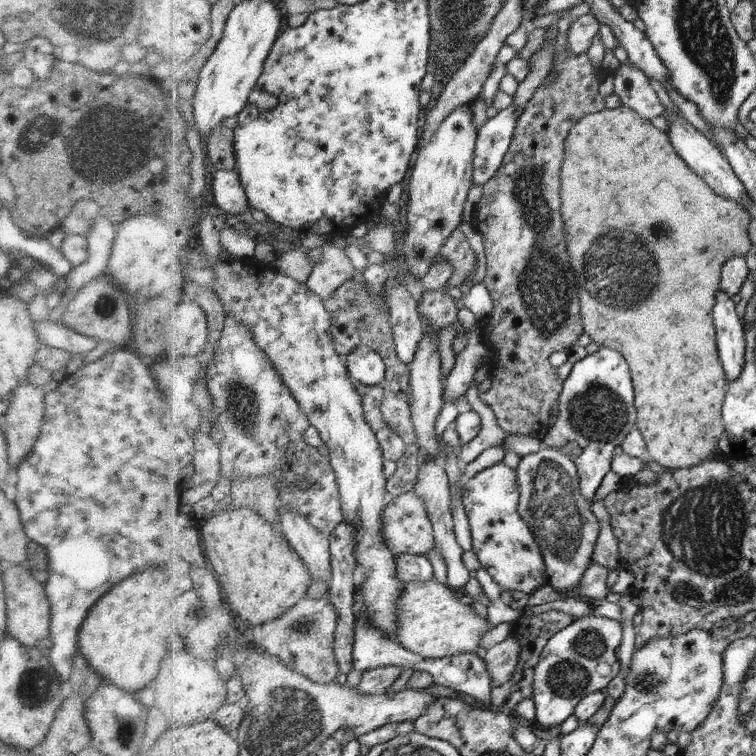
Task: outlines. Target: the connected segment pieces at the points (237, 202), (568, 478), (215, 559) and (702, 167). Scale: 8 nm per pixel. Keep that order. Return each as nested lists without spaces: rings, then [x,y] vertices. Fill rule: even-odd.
[[[238,170],[213,172],[213,192],[216,204],[236,216],[246,213],[252,206]]]
[[[546,446],[535,453],[523,456],[515,471],[521,494],[519,512],[540,544],[546,566],[546,584],[559,593],[572,592],[579,587],[587,568],[595,563],[593,560],[596,560],[596,544],[600,544],[600,532],[604,532],[600,516],[592,512],[594,500],[589,502],[584,498],[583,492],[580,492],[579,468],[576,468],[575,460],[571,456],[564,455],[559,449]]]
[[[234,506],[222,512],[214,510],[212,516],[201,526],[205,553],[223,586],[224,601],[238,612],[238,616],[248,626],[264,626],[271,623],[308,596],[314,583],[308,565],[301,554],[293,548],[285,533],[267,521],[258,511]]]
[[[665,107],[665,118],[668,120],[668,130],[666,134],[671,140],[675,151],[680,155],[680,158],[695,169],[697,173],[710,185],[710,188],[721,197],[726,197],[739,203],[746,203],[746,186],[739,179],[736,172],[734,172],[731,164],[727,161],[727,157],[723,156],[721,151],[714,145],[714,143],[706,138],[704,134],[698,131],[678,110],[668,111]]]

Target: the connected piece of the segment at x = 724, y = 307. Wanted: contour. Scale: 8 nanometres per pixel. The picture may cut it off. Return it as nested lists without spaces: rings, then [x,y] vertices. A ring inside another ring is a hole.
[[[720,290],[715,296],[714,314],[712,314],[718,354],[720,354],[724,372],[727,373],[728,382],[738,379],[746,366],[745,326],[743,320],[736,314],[736,303],[737,300],[732,300]]]

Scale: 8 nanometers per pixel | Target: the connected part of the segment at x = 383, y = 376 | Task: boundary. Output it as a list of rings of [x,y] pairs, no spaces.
[[[362,345],[346,356],[349,372],[357,383],[368,386],[384,384],[387,379],[387,364],[384,357],[371,346]]]

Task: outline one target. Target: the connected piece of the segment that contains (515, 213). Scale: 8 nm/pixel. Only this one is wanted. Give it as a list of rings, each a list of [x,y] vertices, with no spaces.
[[[569,46],[565,52],[560,54],[558,58],[553,60],[553,68],[558,70],[558,78],[554,84],[546,84],[548,80],[552,78],[553,75],[548,75],[543,84],[540,85],[534,96],[527,102],[525,109],[521,112],[517,126],[515,128],[514,138],[511,142],[511,148],[504,155],[503,166],[499,168],[499,171],[483,186],[483,195],[480,199],[477,211],[478,218],[476,218],[476,226],[478,226],[477,231],[483,236],[483,242],[485,246],[485,258],[486,258],[486,276],[483,279],[483,283],[486,285],[488,292],[493,300],[493,309],[485,320],[485,327],[483,328],[484,340],[493,346],[494,350],[498,352],[498,356],[494,354],[494,368],[489,370],[490,377],[492,380],[492,386],[490,390],[486,393],[480,394],[479,397],[491,406],[493,413],[495,414],[497,423],[500,425],[502,430],[505,430],[508,435],[515,435],[517,433],[526,436],[528,434],[534,433],[538,435],[539,433],[544,433],[548,428],[550,428],[555,423],[555,416],[552,414],[552,408],[556,406],[557,398],[563,389],[563,381],[558,377],[558,368],[553,367],[548,362],[550,354],[556,352],[556,350],[568,351],[570,346],[576,344],[576,340],[580,338],[582,334],[582,323],[580,320],[580,305],[578,304],[578,290],[576,290],[576,280],[574,280],[574,274],[572,274],[572,268],[568,264],[568,254],[566,254],[566,242],[564,242],[564,226],[562,226],[562,218],[560,218],[560,189],[561,182],[559,177],[559,172],[565,157],[565,146],[564,142],[568,136],[569,130],[583,119],[587,114],[594,114],[600,112],[604,109],[604,97],[600,95],[598,91],[598,86],[602,82],[601,69],[596,69],[592,66],[591,61],[588,59],[586,53],[581,55],[573,55],[569,52]]]

